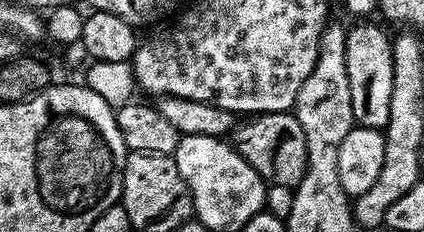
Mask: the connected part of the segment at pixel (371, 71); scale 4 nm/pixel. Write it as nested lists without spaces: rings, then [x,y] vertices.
[[[356,21],[353,27],[347,28],[345,37],[346,75],[349,77],[350,96],[353,101],[353,117],[362,127],[375,131],[388,124],[390,117],[390,89],[394,89],[394,65],[392,64],[392,39],[376,23],[372,21]]]

